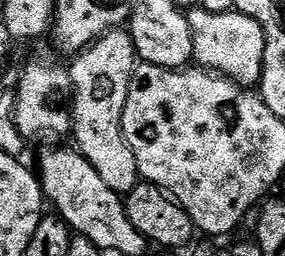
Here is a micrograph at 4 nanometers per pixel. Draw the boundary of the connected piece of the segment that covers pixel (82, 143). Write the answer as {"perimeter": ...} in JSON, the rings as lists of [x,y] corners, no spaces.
{"perimeter":[[[123,28],[112,30],[99,37],[93,45],[75,54],[71,58],[70,72],[72,75],[72,131],[76,137],[75,148],[87,159],[90,167],[98,171],[98,176],[110,187],[110,191],[127,195],[134,191],[136,185],[141,184],[142,178],[138,171],[138,159],[134,159],[134,151],[130,151],[130,143],[124,138],[122,115],[126,107],[126,95],[130,87],[132,73],[136,70],[138,58],[136,48],[132,42],[132,34]]]}

